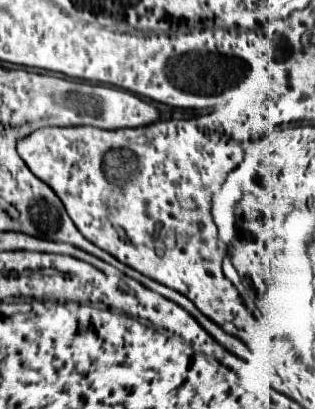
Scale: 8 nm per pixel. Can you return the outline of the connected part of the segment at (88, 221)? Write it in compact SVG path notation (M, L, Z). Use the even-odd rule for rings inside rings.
M218 110L192 120L160 120L150 126L124 130L102 130L94 126L40 128L18 142L18 154L32 173L56 192L76 228L92 244L110 252L122 264L138 270L140 274L184 294L188 300L194 302L198 298L196 302L204 302L204 288L234 288L222 272L226 244L218 240L218 230L210 214L210 200L212 192L220 188L230 170L234 170L242 160L240 142L244 140L240 134L232 136L232 128L228 132L220 132L222 128L218 126L216 116ZM102 166L108 166L108 176Z

